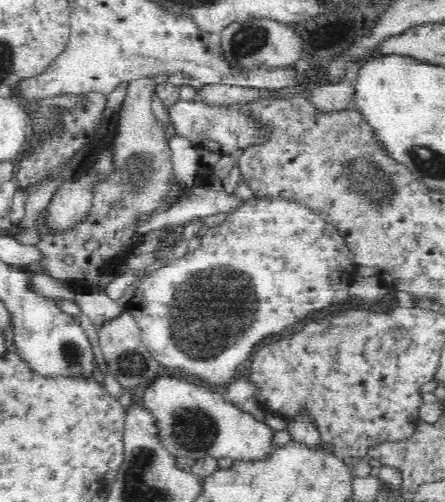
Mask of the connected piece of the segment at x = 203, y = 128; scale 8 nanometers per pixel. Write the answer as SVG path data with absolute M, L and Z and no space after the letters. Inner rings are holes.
M181 100L166 105L166 114L170 125L174 128L174 132L178 136L188 139L195 147L216 152L221 157L230 156L238 151L264 142L266 132L264 130L256 130L256 122L252 118L248 118L248 114L244 114L240 108L233 105L218 104L216 106L201 101Z

